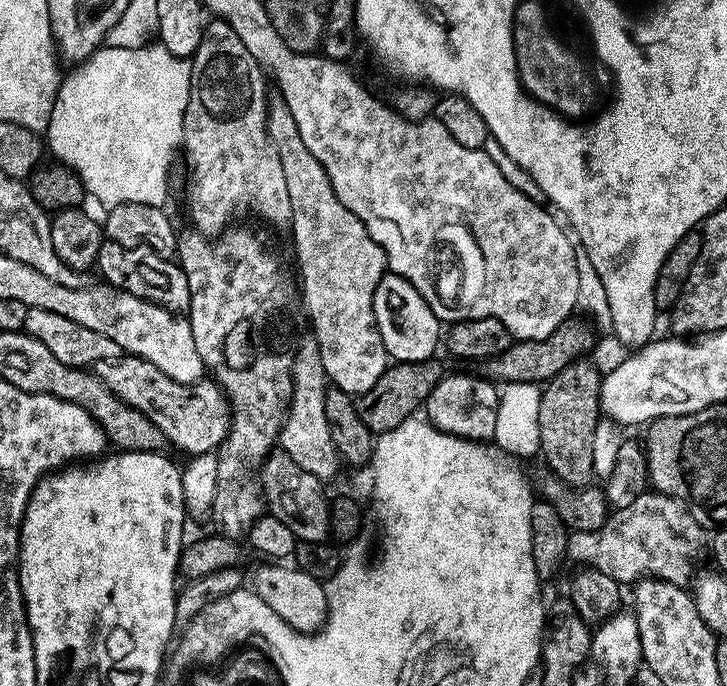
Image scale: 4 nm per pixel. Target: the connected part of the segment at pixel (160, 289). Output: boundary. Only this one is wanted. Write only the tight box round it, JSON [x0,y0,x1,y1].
[95,239,190,314]

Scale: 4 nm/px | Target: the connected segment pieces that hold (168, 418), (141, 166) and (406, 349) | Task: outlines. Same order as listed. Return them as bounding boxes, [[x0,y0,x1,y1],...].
[[94,355,232,457],[46,42,192,208],[373,274,442,363]]

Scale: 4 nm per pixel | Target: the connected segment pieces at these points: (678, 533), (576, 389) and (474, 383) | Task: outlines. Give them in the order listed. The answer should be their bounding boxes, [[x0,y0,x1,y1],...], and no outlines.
[[568,490,702,587],[539,358,603,487],[426,372,499,442]]

